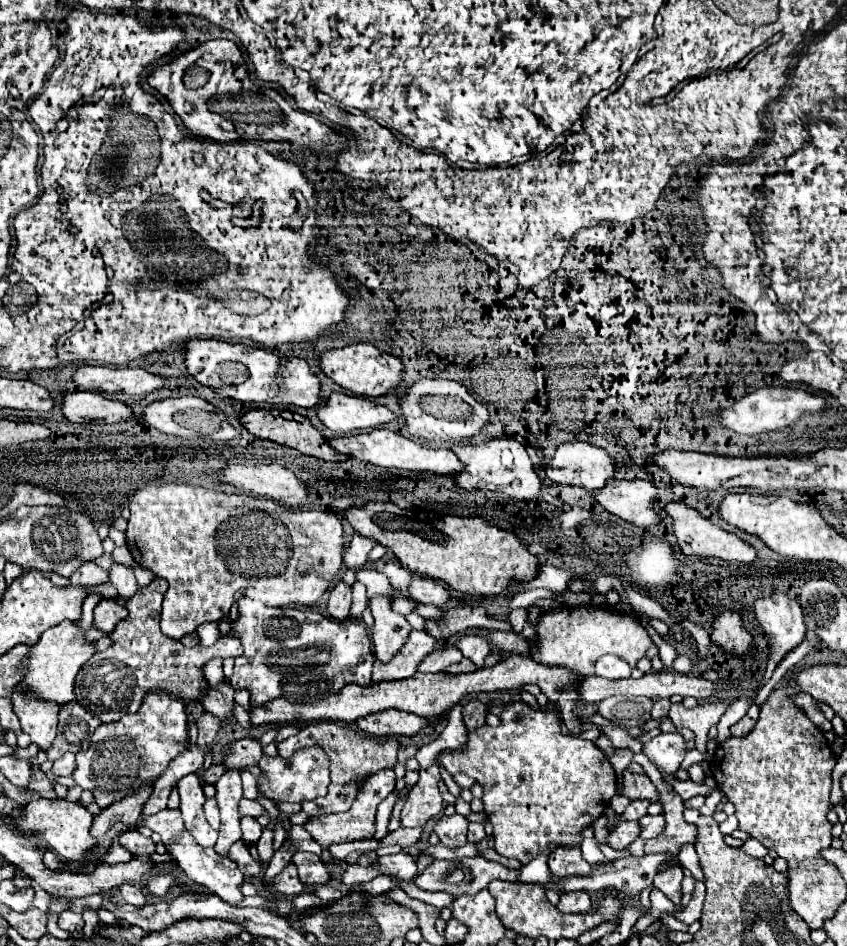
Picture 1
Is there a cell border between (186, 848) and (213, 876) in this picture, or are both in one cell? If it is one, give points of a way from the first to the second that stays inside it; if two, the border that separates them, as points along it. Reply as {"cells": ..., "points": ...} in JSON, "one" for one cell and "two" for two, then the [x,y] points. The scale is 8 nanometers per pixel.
{"cells":"one","points":[[194,868]]}

